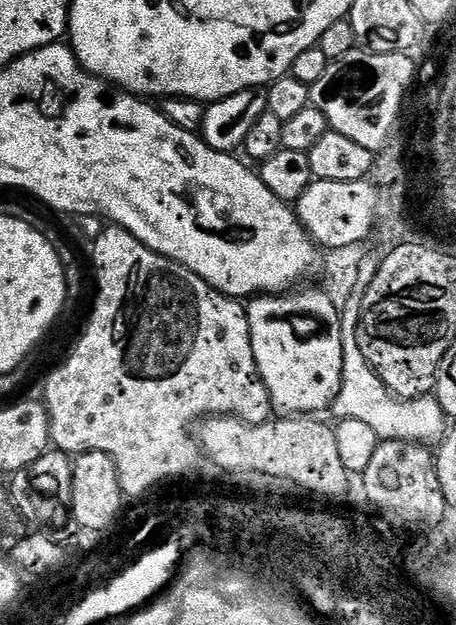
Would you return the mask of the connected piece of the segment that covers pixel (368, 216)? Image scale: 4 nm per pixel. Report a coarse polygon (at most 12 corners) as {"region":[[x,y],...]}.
{"region":[[313,181],[294,204],[317,247],[367,243],[371,181]]}

